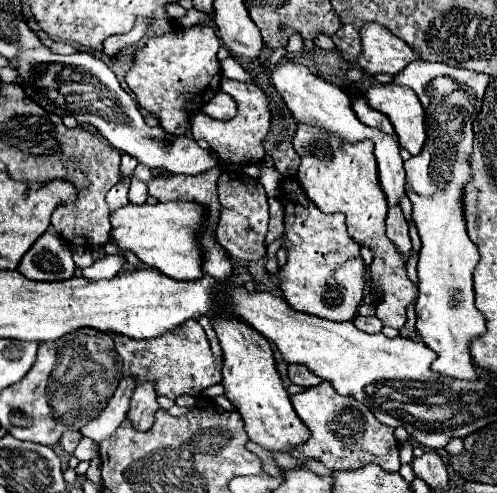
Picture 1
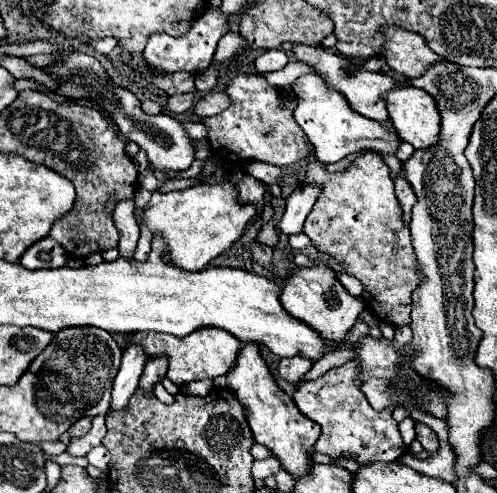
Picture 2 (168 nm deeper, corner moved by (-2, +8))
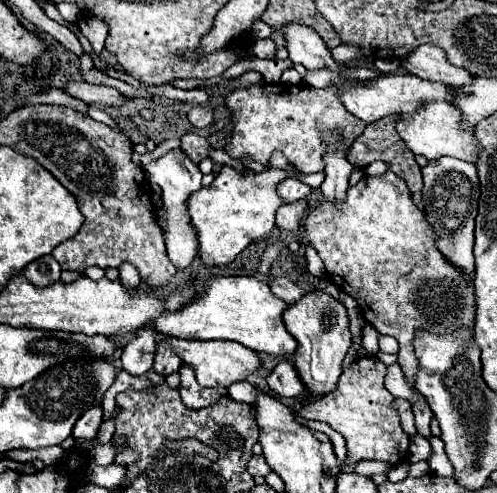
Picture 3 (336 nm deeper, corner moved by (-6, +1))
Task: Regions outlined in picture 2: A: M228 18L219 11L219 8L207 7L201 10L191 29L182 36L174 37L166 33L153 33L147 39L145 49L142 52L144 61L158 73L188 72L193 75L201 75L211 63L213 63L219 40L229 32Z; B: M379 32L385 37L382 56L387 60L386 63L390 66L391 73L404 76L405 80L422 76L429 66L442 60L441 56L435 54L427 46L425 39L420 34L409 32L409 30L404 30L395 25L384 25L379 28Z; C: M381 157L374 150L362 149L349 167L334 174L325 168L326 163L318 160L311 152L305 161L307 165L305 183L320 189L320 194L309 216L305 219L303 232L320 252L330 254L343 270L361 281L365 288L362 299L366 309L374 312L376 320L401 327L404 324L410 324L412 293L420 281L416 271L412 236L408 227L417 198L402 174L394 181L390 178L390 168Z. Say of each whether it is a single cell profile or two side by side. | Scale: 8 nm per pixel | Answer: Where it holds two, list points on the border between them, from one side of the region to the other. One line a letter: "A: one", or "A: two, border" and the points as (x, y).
A: one
B: one
C: two, border (394, 181), (393, 191), (401, 210), (401, 220), (407, 225)

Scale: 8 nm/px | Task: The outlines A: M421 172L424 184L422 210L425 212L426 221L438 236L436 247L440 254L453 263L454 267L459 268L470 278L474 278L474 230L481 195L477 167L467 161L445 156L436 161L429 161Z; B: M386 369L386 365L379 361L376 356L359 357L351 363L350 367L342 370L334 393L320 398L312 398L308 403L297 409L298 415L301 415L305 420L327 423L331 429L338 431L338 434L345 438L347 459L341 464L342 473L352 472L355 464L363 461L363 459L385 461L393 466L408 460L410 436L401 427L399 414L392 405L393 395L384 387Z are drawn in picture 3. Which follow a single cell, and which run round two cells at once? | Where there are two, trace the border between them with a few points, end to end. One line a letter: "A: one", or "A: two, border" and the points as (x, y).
A: one
B: one

